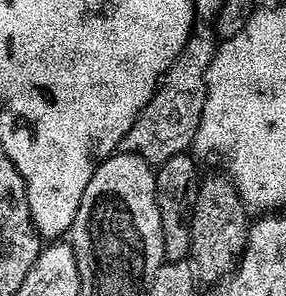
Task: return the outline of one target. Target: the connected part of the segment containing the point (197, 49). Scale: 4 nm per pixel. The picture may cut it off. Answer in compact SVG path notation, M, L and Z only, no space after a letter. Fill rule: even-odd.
M193 31L188 38L188 47L164 73L163 83L146 102L138 114L134 126L124 135L123 151L133 152L153 166L165 164L179 152L188 152L192 139L196 137L198 122L202 118L202 106L206 102L206 78L204 72L208 61L218 47L215 35L208 32Z

